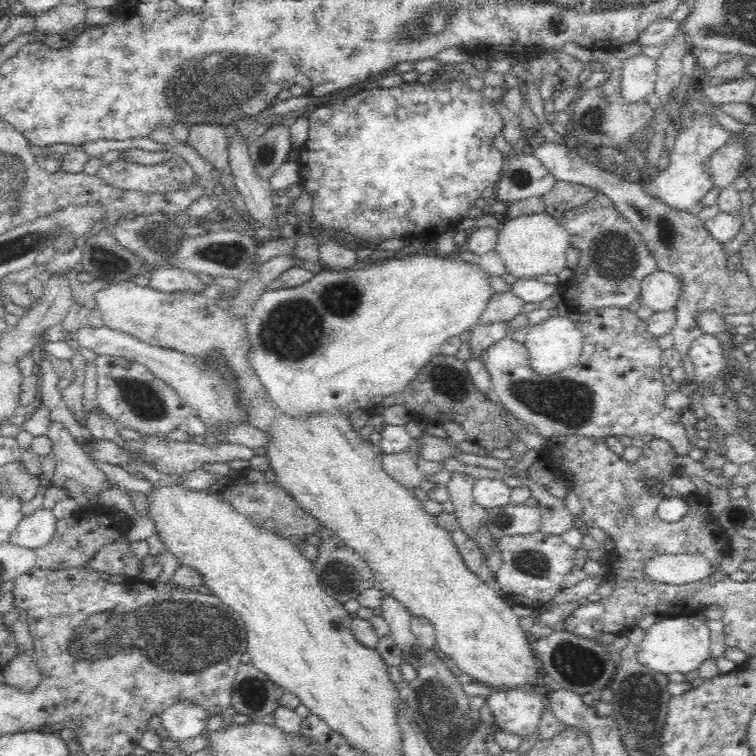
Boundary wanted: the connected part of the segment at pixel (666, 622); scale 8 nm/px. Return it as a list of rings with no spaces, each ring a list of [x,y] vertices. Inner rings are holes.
[[[704,610],[692,614],[659,614],[656,622],[644,632],[644,638],[636,646],[637,659],[654,671],[687,673],[698,669],[710,657],[710,628]]]

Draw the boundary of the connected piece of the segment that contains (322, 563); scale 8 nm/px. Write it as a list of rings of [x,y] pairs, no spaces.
[[[316,536],[312,542],[318,547],[318,556],[313,562],[314,572],[318,575],[318,583],[324,593],[331,596],[338,604],[344,606],[348,600],[356,600],[360,592],[366,588],[375,586],[375,578],[370,567],[342,540],[334,536],[330,536],[330,538]]]

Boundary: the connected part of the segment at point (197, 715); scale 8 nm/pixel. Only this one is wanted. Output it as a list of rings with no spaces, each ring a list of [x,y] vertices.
[[[190,701],[171,704],[159,716],[161,727],[168,736],[167,740],[179,743],[205,733],[209,720],[204,709]]]

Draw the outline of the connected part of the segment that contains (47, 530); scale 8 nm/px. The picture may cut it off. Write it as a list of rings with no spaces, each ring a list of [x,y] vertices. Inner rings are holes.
[[[40,508],[23,518],[9,537],[9,542],[36,551],[52,539],[56,522],[51,510]]]

